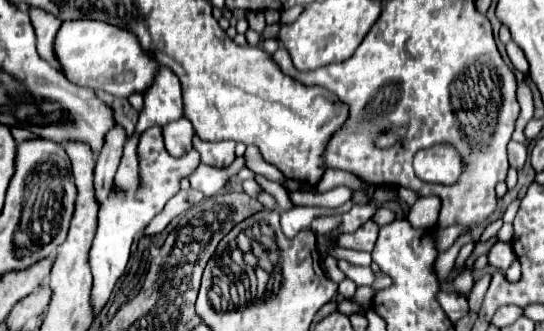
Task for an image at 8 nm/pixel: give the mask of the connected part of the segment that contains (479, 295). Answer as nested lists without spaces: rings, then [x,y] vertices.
[[[486,274],[473,286],[471,293],[467,298],[471,312],[472,311],[478,312],[480,310],[484,296],[490,285],[491,279],[492,279],[492,276],[489,274]]]

